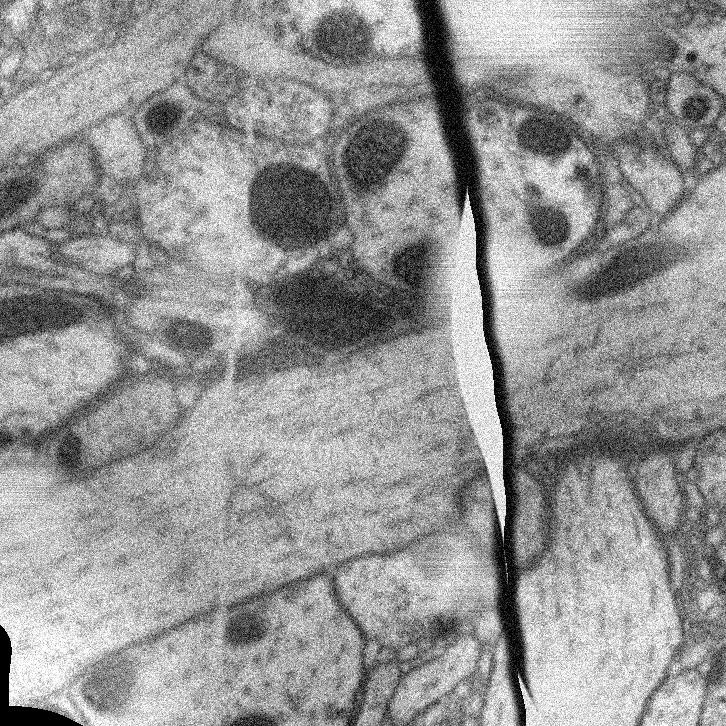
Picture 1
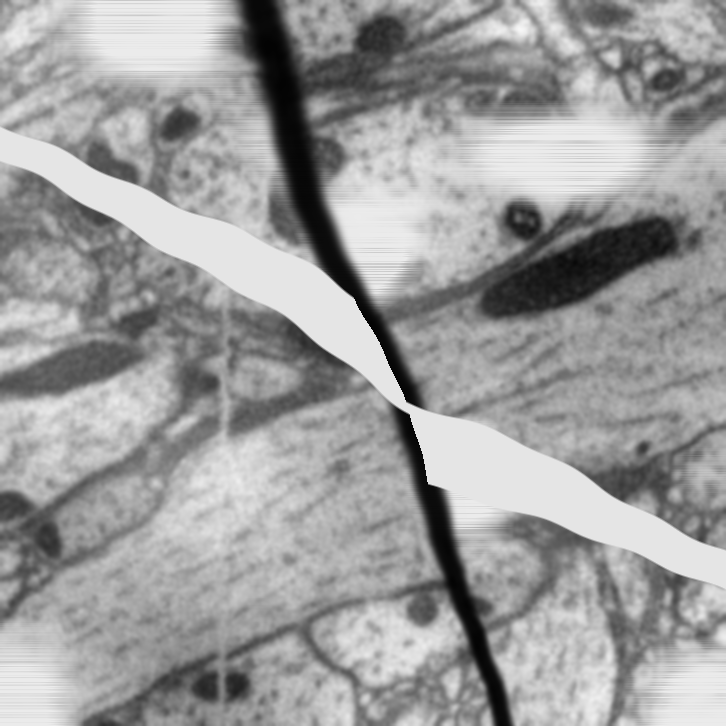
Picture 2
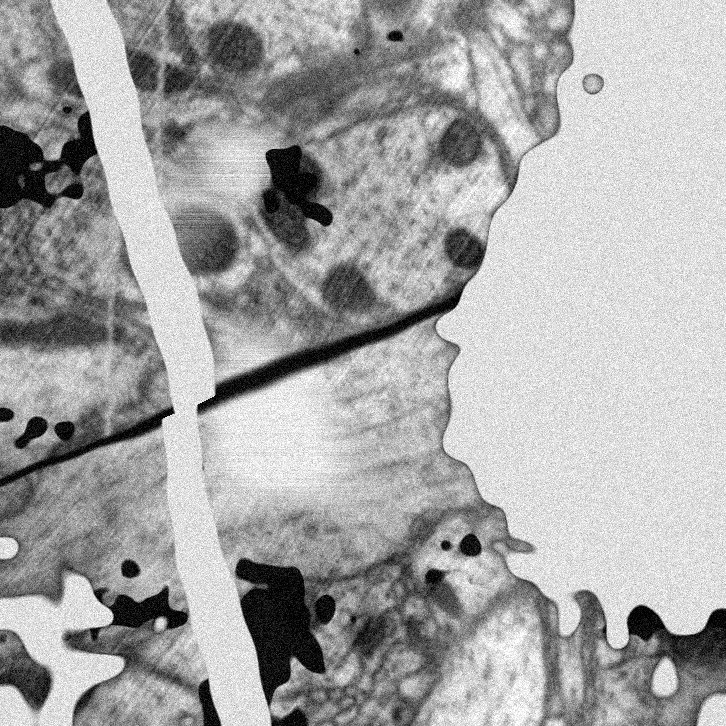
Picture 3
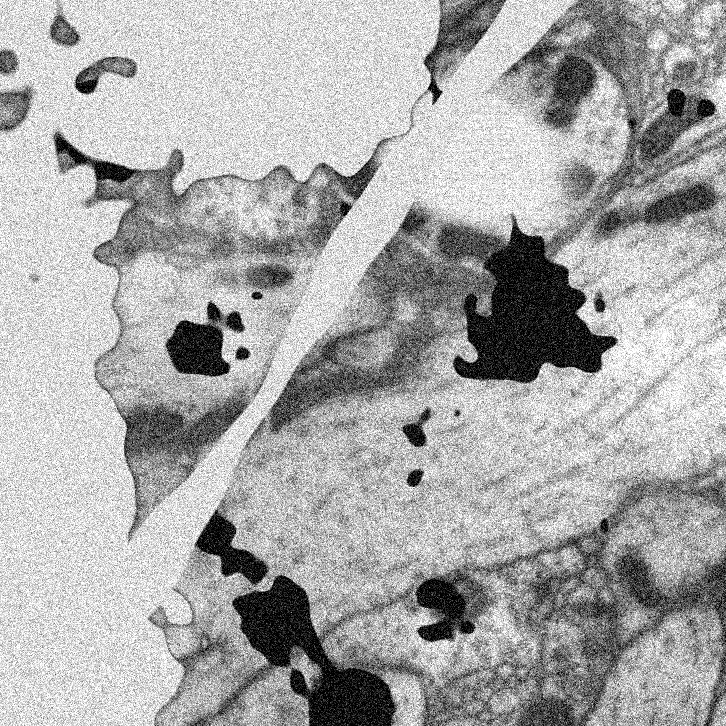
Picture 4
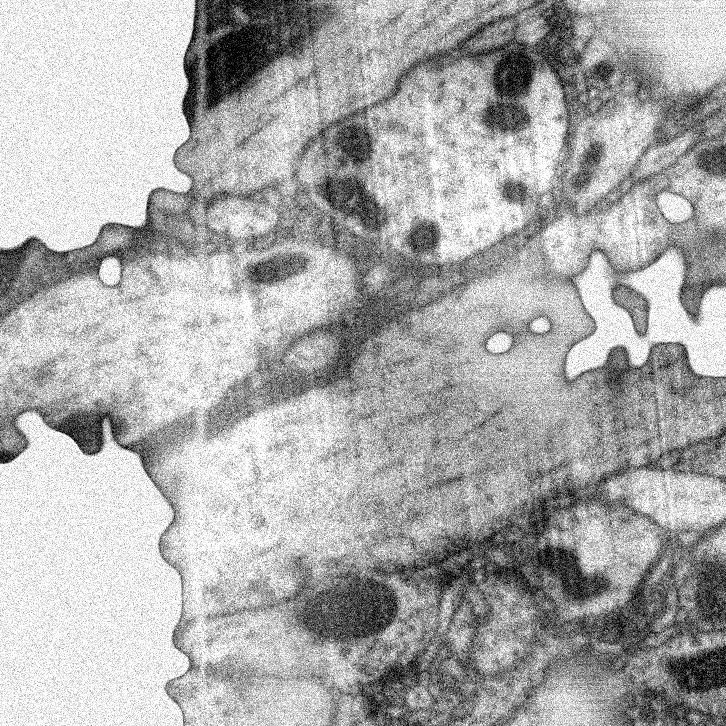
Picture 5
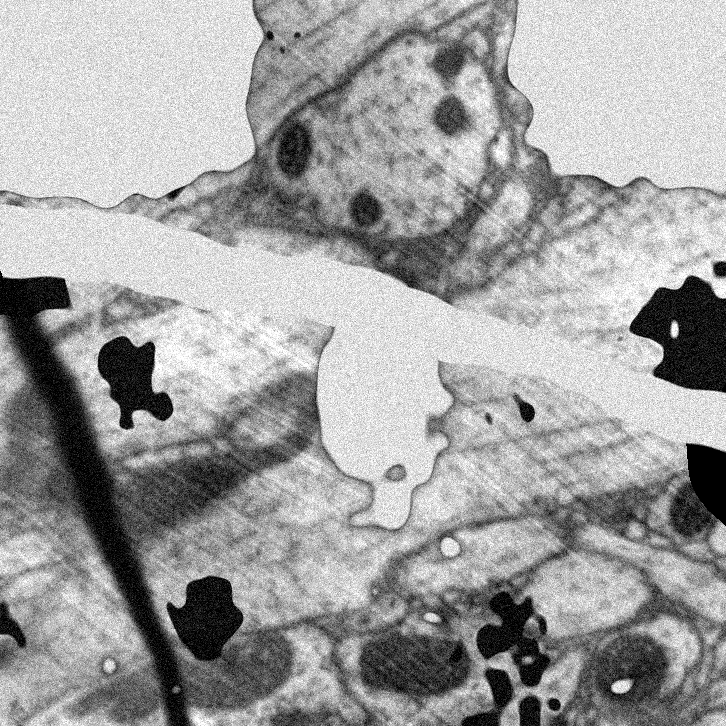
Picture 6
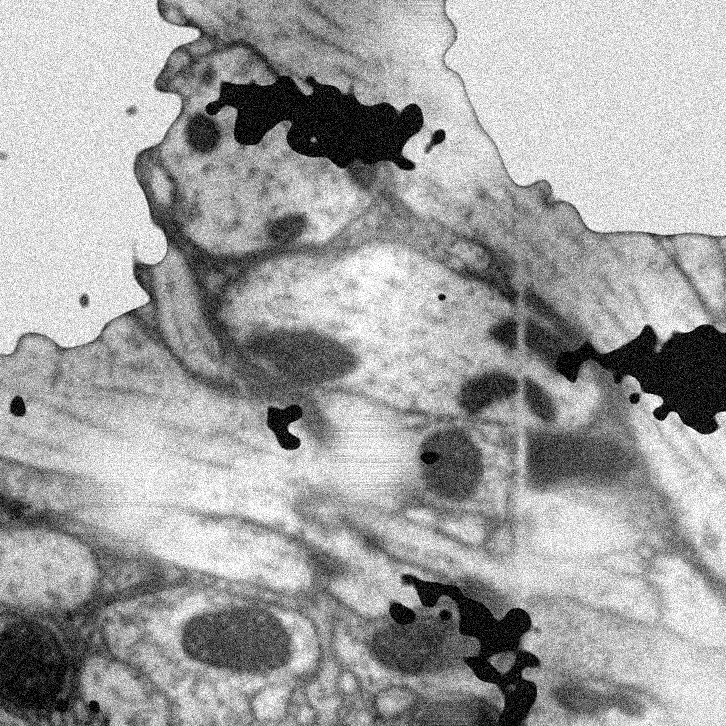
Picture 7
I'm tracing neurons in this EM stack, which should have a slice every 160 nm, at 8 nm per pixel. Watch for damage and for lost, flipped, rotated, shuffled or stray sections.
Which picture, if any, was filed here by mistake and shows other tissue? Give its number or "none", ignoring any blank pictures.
none

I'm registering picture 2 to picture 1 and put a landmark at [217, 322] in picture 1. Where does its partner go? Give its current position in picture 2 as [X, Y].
[207, 370]

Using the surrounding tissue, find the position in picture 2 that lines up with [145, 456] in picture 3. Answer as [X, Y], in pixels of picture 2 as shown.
[280, 476]

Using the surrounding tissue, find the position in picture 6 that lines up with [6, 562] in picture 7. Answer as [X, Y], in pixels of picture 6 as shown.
[641, 582]

